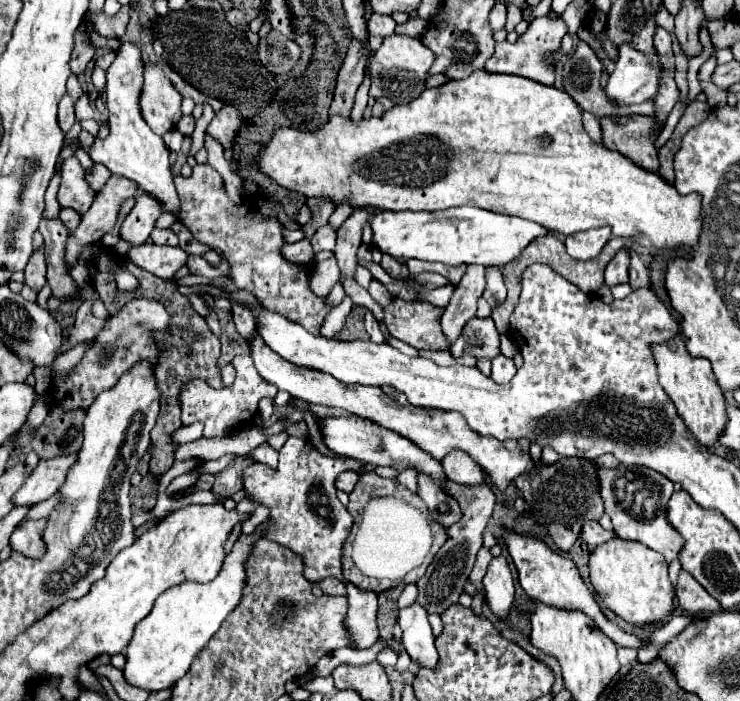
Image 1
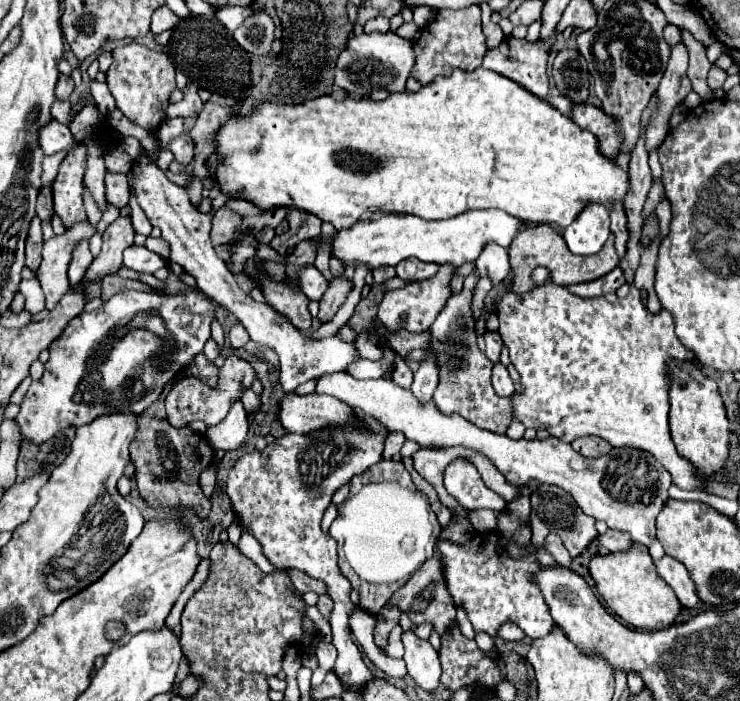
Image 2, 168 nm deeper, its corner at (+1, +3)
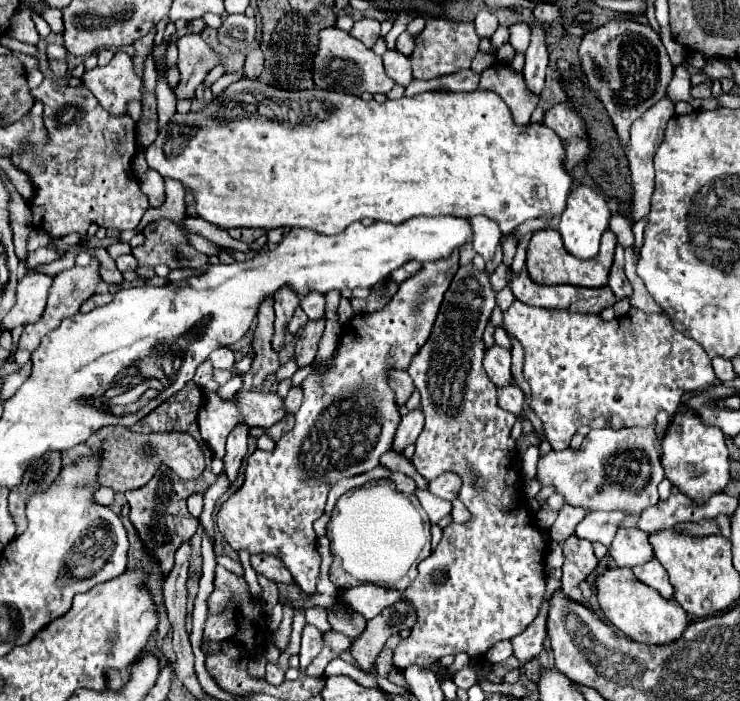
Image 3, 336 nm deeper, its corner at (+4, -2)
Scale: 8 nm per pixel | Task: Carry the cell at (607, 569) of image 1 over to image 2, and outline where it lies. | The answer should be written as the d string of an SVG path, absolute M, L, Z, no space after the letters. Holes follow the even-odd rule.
M635 543L629 551L623 553L597 555L589 563L589 571L595 581L597 593L603 597L605 605L627 625L645 631L661 631L675 623L681 611L681 603L671 587L655 573L653 559L647 547Z

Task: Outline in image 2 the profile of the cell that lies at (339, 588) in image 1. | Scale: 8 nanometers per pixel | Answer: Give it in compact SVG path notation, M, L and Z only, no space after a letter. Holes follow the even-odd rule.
M287 571L287 575L291 577L291 583L295 585L295 589L299 593L307 593L307 591L313 591L317 595L323 595L327 589L325 589L325 583L321 581L315 581L311 579L309 575L303 575L303 571Z

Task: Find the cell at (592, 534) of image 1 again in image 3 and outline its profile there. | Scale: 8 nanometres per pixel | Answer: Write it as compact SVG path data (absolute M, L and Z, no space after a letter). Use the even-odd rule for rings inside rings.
M620 528L610 544L610 556L618 566L636 566L654 558L646 532L640 528Z

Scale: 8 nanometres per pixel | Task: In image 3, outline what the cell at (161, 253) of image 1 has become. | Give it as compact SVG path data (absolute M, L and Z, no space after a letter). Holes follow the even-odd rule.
M132 254L118 256L118 258L116 258L116 266L118 266L118 270L122 270L122 272L126 272L126 270L136 270L136 268L138 268L138 260L136 260Z

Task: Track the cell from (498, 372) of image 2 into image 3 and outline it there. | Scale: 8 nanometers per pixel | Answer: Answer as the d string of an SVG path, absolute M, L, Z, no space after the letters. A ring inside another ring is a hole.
M502 386L502 388L498 388L498 404L500 404L500 408L518 416L522 412L524 392L516 386Z

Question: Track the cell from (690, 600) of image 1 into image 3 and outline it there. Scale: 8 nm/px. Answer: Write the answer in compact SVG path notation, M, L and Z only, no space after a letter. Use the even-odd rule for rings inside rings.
M652 558L646 564L638 564L636 568L632 568L632 572L636 574L636 578L648 586L652 586L654 590L658 590L664 598L674 598L674 586L668 580L668 572L666 568L660 564L660 560Z

